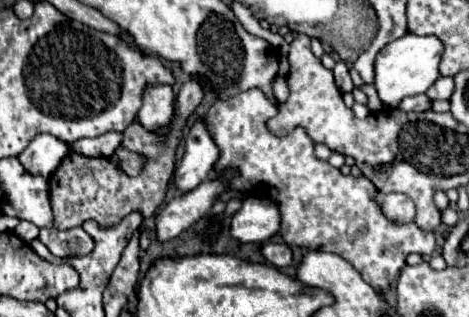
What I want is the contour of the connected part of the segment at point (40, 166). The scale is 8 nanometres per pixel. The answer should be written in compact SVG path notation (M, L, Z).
M41 133L29 141L29 145L23 149L23 153L17 155L17 159L21 161L27 173L51 177L67 155L69 145L65 145L65 141L49 133Z

